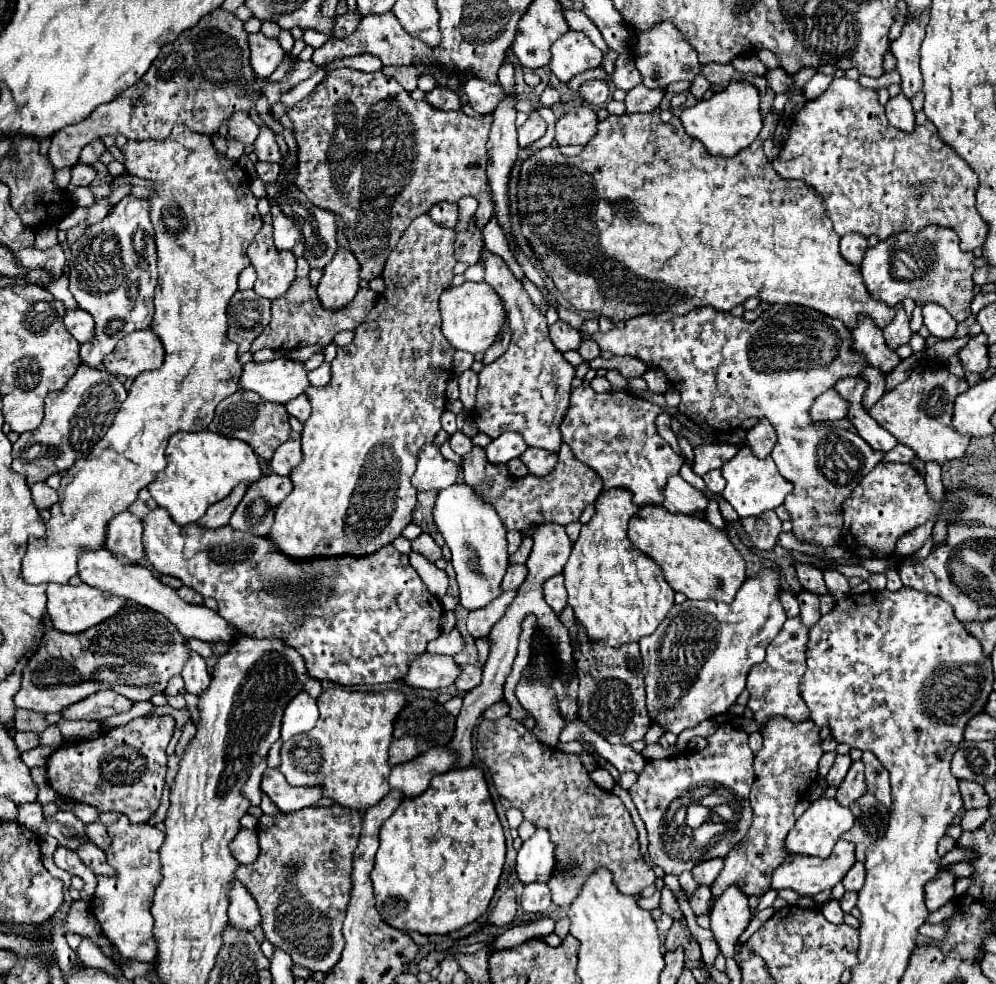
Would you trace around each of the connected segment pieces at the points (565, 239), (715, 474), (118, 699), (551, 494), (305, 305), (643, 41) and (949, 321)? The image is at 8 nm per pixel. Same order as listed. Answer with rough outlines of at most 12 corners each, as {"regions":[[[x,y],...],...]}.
{"regions":[[[609,115],[521,163],[521,233],[615,323],[749,297],[881,329],[761,133]],[[721,471],[703,475],[709,491],[719,495],[725,489]],[[99,691],[61,711],[61,719],[103,721],[131,709],[115,691]],[[565,443],[547,477],[511,479],[473,447],[465,483],[507,529],[577,521],[603,489]],[[307,277],[271,301],[271,323],[251,351],[329,345],[355,329],[377,293],[341,311],[321,307]],[[673,23],[635,31],[643,85],[693,81],[701,63]],[[937,303],[923,305],[925,327],[939,339],[955,335],[957,321]]]}

